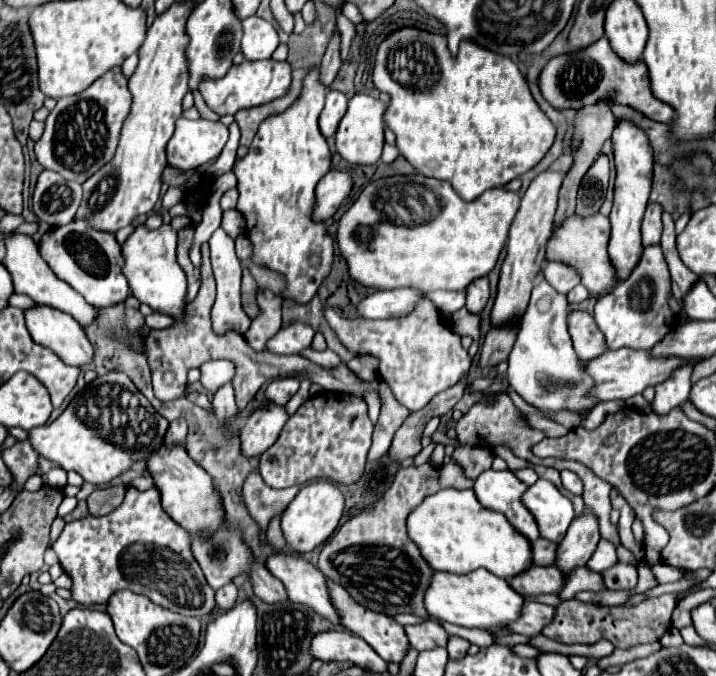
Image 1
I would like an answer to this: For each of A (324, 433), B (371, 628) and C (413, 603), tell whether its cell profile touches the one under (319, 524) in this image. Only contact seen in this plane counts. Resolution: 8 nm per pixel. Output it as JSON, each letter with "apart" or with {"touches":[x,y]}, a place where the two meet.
{"A":{"touches":[320,479]},"B":"apart","C":{"touches":[334,531]}}

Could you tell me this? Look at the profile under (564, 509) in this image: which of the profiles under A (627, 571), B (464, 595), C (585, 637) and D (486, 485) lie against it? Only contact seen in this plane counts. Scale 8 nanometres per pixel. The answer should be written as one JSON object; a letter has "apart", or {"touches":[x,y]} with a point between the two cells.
{"A":"apart","B":"apart","C":"apart","D":{"touches":[530,511]}}

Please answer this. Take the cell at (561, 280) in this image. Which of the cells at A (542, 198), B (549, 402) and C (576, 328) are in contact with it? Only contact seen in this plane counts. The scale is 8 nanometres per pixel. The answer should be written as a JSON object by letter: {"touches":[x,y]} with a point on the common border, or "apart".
{"A":{"touches":[541,269]},"B":{"touches":[553,287]},"C":"apart"}

